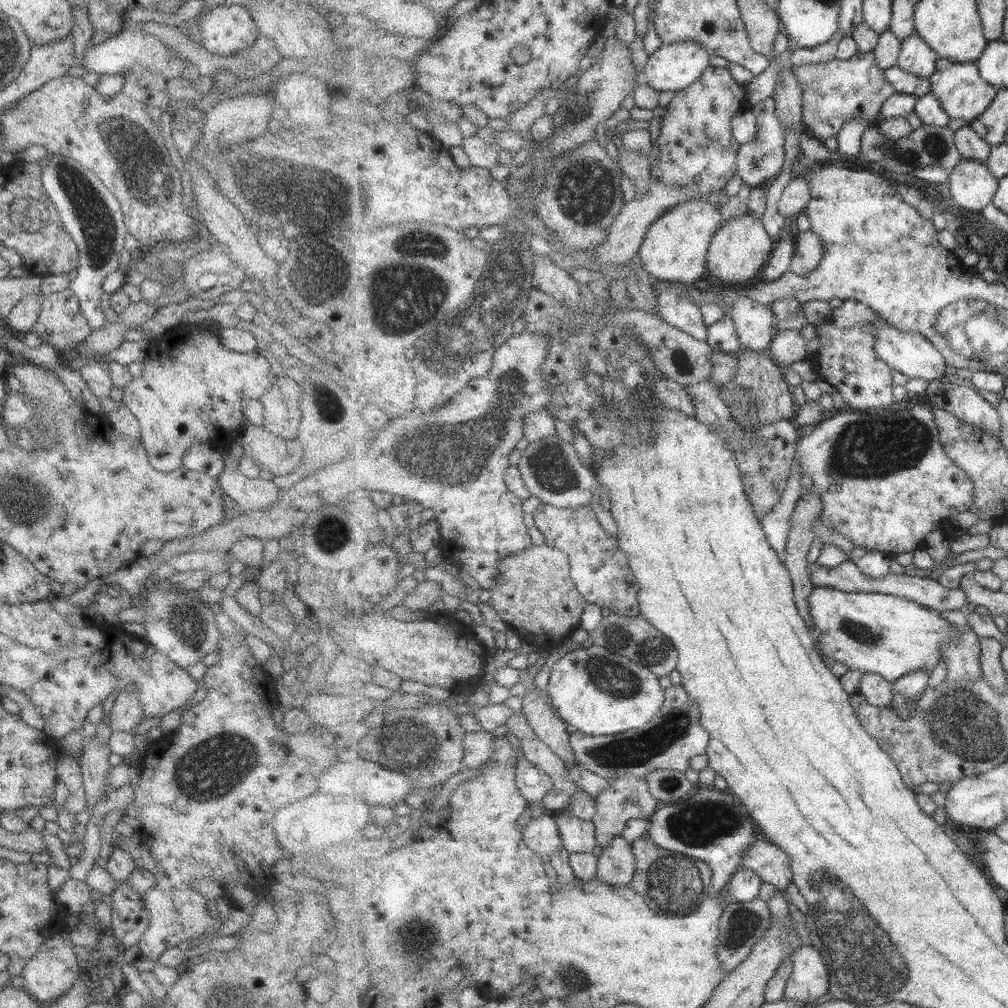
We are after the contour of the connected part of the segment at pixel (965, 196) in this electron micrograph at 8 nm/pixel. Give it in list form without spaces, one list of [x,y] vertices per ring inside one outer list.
[[[962,158],[950,173],[949,189],[955,204],[982,212],[993,203],[999,190],[999,178],[987,162]]]

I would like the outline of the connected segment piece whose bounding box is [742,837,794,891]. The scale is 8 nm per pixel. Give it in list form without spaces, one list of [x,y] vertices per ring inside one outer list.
[[[763,837],[747,851],[742,866],[752,868],[764,882],[773,884],[778,890],[785,891],[785,888],[791,886],[791,882],[794,882],[792,856],[787,854],[787,851],[784,851],[777,844],[765,840]]]

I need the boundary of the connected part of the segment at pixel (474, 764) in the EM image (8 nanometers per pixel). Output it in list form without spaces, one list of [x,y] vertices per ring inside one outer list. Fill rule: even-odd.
[[[485,730],[471,731],[466,734],[464,742],[464,768],[483,768],[492,760],[495,739],[499,733]]]

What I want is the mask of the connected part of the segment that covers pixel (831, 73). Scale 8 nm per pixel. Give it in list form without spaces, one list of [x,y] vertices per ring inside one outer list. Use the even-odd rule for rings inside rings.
[[[874,53],[858,54],[850,60],[835,58],[829,63],[792,67],[799,86],[803,90],[805,126],[813,133],[813,138],[826,140],[827,137],[838,136],[849,120],[867,120],[873,123],[880,118],[883,105],[896,94],[895,86],[886,78],[886,72],[879,66]]]

